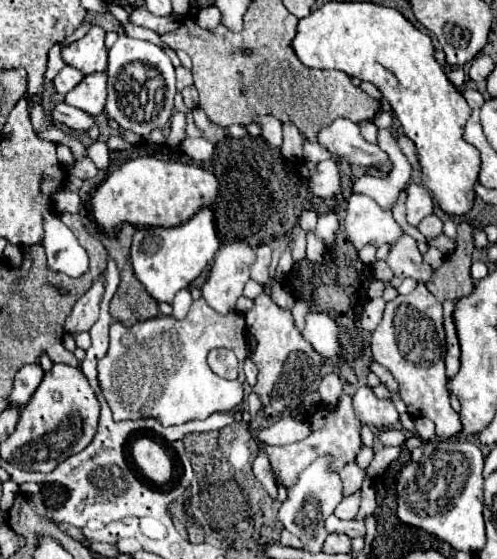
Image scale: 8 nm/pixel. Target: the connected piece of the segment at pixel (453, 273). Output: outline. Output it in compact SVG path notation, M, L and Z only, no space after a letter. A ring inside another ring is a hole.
M461 222L457 226L457 250L445 258L443 266L435 270L435 280L427 284L429 292L443 304L445 300L461 300L473 292L473 280L469 274L471 252L473 252L473 236L471 226Z

